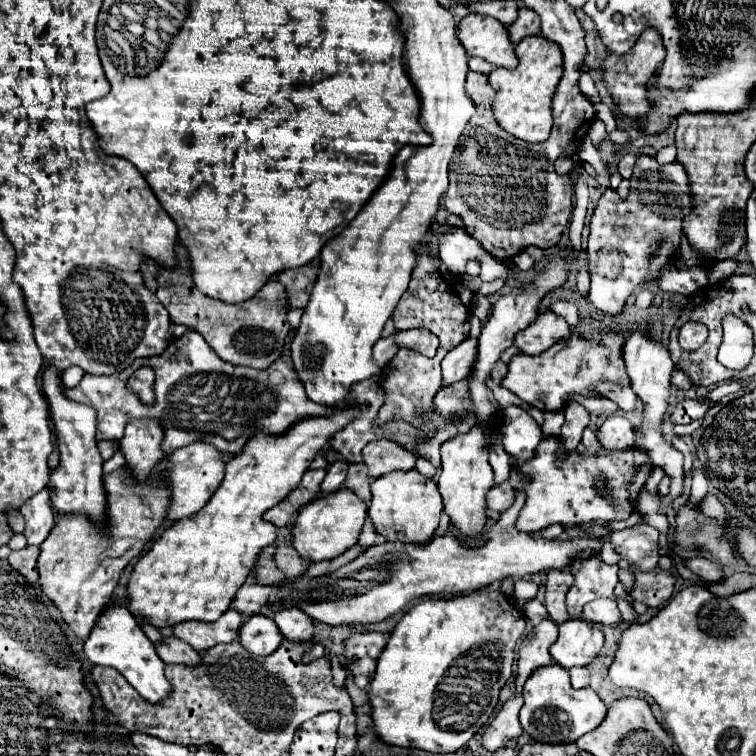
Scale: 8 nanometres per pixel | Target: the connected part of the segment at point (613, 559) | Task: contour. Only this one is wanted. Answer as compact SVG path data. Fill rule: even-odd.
M608 534L603 536L603 547L600 553L601 559L611 565L618 564L621 557L616 553L613 545L610 545Z

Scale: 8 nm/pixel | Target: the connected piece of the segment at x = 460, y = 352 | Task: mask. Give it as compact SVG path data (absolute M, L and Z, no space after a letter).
M467 337L463 343L453 347L441 363L443 387L465 379L469 375L469 369L473 367L475 355L477 355L477 339L473 337Z

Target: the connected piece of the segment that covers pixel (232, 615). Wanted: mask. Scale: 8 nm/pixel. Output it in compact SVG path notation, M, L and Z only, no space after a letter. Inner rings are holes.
M229 609L225 611L225 615L221 615L221 619L213 623L201 623L201 621L177 623L173 627L173 635L189 643L195 651L203 651L217 643L237 641L241 623L243 623L243 617L235 609Z

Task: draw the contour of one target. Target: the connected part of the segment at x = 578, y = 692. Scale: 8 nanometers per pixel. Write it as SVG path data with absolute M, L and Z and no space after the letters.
M551 663L549 667L533 671L533 675L527 679L523 687L523 699L525 703L521 707L521 725L531 735L531 739L539 743L573 743L581 735L595 729L607 713L605 703L591 687L585 689L571 687L569 673L559 663Z

